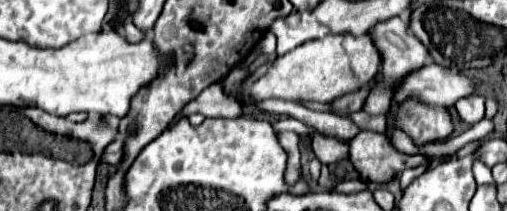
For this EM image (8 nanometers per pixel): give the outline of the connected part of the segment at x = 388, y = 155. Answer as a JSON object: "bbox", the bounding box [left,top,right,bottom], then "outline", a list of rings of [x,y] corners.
{"bbox":[349,130,431,184],"outline":[[[361,130],[349,142],[349,160],[359,176],[377,184],[391,182],[395,174],[401,174],[407,168],[431,164],[427,156],[409,156],[399,152],[385,134],[369,130]]]}

